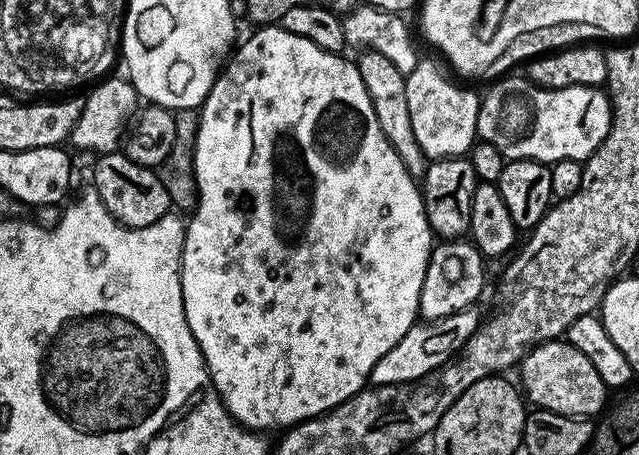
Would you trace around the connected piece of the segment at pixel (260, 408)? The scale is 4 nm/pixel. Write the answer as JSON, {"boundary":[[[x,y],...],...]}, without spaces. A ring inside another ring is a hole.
{"boundary":[[[275,23],[253,30],[255,33],[233,50],[232,56],[223,65],[221,73],[214,80],[212,91],[204,99],[204,103],[197,110],[198,130],[196,131],[196,147],[194,148],[194,174],[196,175],[196,187],[198,188],[198,204],[192,210],[194,218],[185,222],[186,238],[182,248],[182,298],[184,299],[184,315],[188,319],[188,327],[200,347],[203,359],[206,360],[206,370],[210,373],[212,383],[220,395],[220,399],[226,405],[226,409],[232,414],[239,425],[255,431],[267,431],[266,429],[278,429],[285,431],[293,426],[299,425],[301,421],[311,421],[313,417],[321,417],[344,403],[349,397],[354,397],[362,389],[367,388],[372,367],[400,339],[406,337],[407,331],[414,328],[419,320],[418,304],[420,303],[420,287],[424,287],[424,271],[428,267],[430,250],[432,248],[432,234],[430,224],[424,211],[422,202],[422,190],[419,182],[408,175],[404,163],[400,163],[400,155],[392,151],[388,139],[384,139],[384,131],[380,131],[380,123],[376,123],[376,111],[372,111],[372,99],[368,99],[368,91],[364,87],[364,79],[360,79],[360,71],[353,60],[345,61],[345,56],[329,53],[316,43],[304,39],[300,35],[292,35],[284,31],[281,24]]]}

